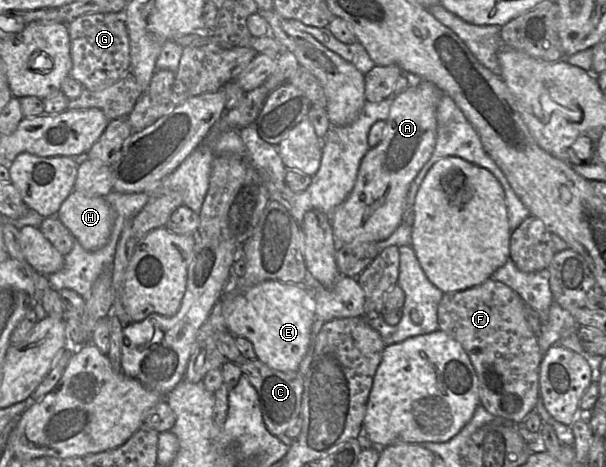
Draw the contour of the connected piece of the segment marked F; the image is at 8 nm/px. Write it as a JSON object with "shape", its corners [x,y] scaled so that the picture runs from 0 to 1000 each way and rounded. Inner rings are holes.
{"shape":[[[812,595],[779,617],[736,627],[721,666],[724,707],[756,730],[789,809],[790,865],[810,889],[853,912],[881,880],[889,848],[894,754],[888,719],[868,681],[868,647],[828,604]]]}

